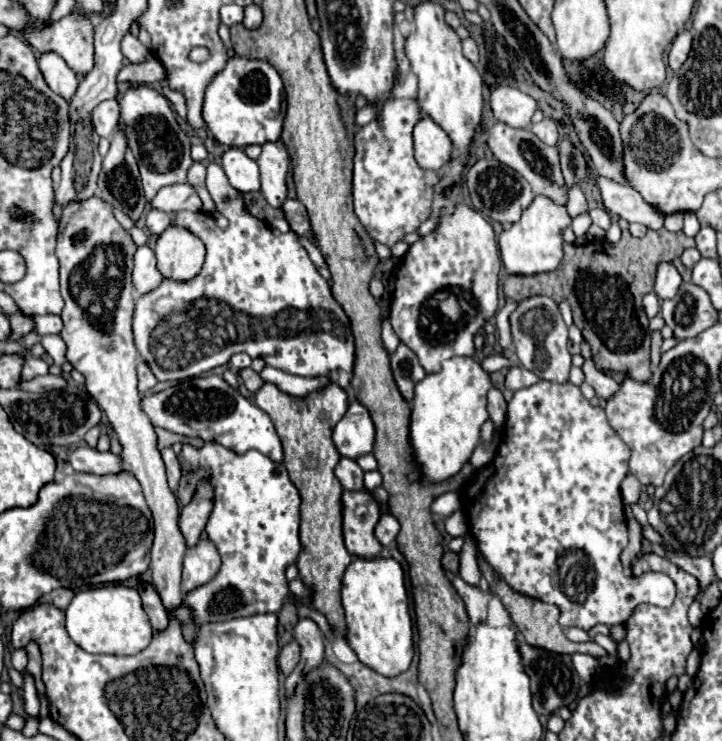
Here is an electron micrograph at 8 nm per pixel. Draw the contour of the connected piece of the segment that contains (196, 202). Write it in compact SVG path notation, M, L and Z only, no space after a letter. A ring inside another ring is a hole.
M184 183L184 185L170 185L160 189L156 197L150 201L150 207L166 213L182 211L182 209L202 211L202 201L196 195L196 191L188 183Z

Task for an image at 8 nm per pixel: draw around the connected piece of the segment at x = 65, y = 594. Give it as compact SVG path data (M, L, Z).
M54 589L54 591L50 593L50 597L52 597L52 605L64 611L64 609L70 605L74 593L72 593L70 589Z

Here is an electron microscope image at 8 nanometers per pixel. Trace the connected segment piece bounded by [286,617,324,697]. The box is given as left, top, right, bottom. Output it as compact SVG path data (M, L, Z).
M300 619L294 627L294 639L302 647L302 659L286 679L286 695L294 693L294 687L304 679L304 675L324 661L324 637L312 619Z

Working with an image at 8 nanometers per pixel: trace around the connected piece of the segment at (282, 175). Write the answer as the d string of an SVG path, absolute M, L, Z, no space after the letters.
M280 141L262 145L262 153L258 157L260 167L260 183L262 195L272 207L282 207L286 201L286 175L288 175L288 153Z

